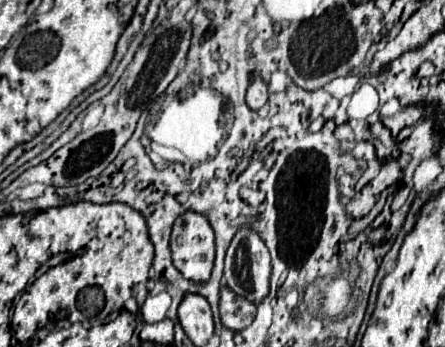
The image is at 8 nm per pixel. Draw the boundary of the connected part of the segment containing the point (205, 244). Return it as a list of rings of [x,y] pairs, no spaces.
[[[184,211],[172,227],[170,251],[174,267],[194,281],[206,281],[214,263],[214,231],[198,211]]]

